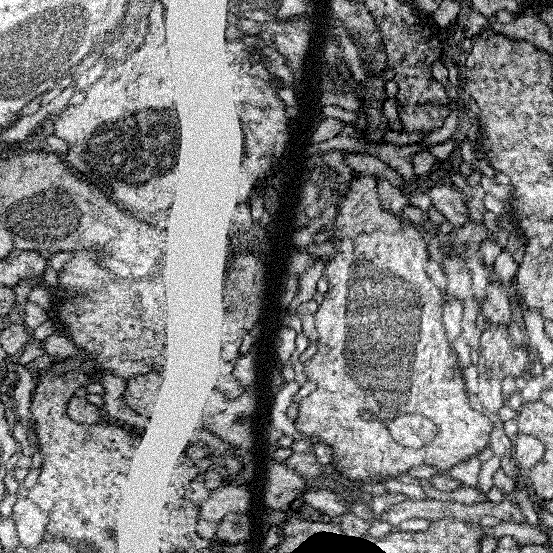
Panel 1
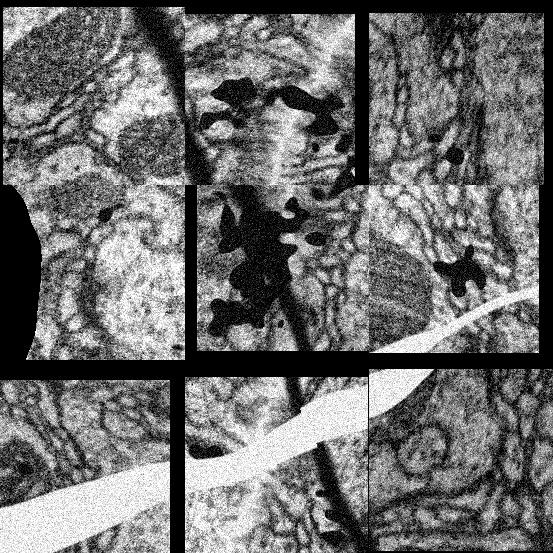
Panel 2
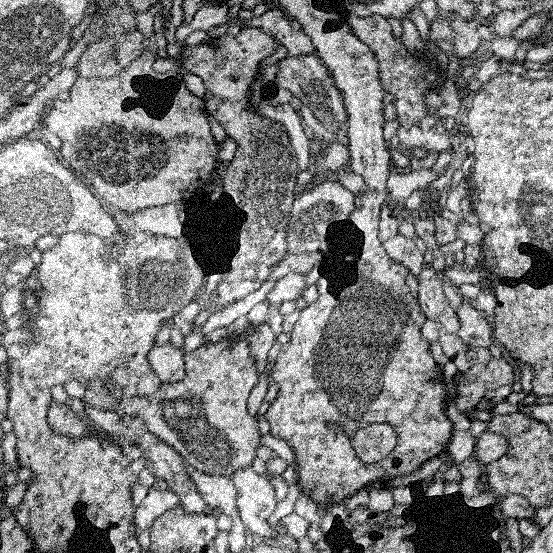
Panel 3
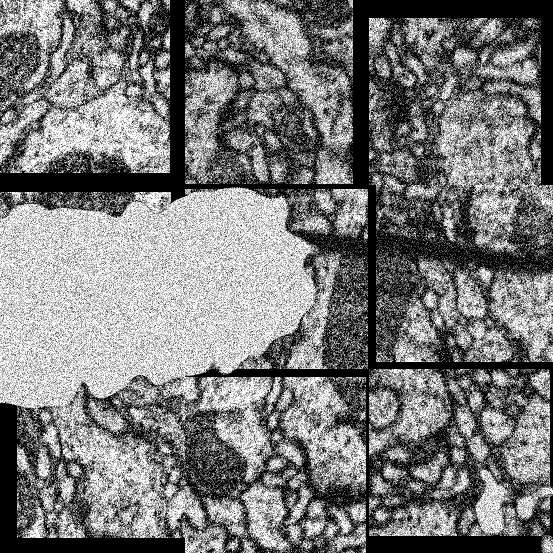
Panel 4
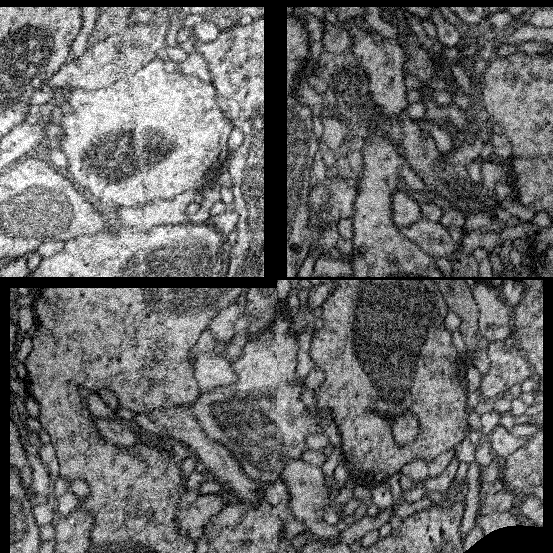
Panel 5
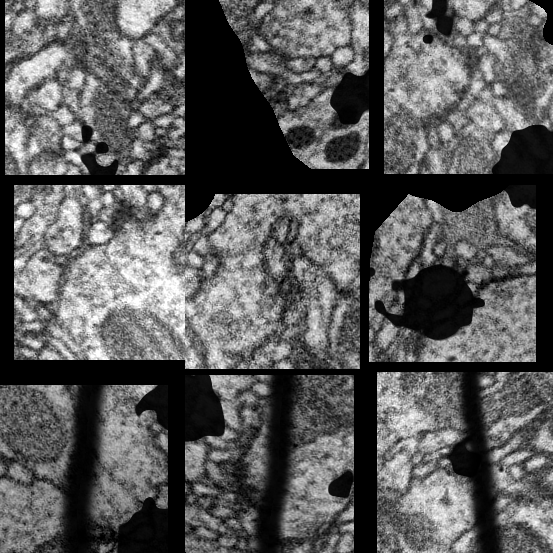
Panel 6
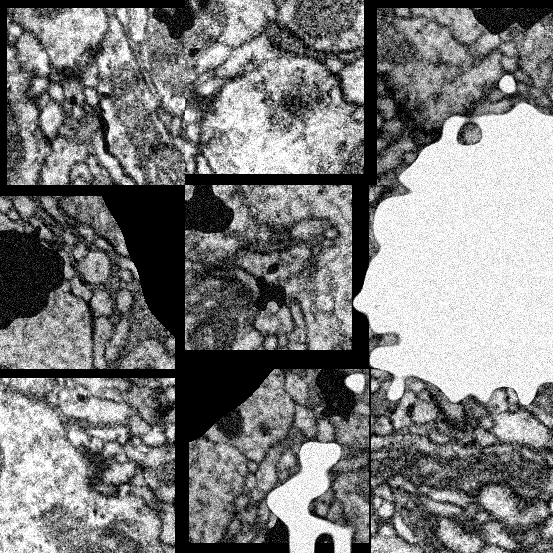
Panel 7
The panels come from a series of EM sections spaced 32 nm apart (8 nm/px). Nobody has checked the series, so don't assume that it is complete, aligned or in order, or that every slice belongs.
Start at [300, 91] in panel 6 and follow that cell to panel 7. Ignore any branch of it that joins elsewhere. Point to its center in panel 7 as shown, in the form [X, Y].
[298, 390]

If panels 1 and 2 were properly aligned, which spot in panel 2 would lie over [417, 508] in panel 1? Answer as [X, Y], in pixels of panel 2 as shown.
[412, 539]

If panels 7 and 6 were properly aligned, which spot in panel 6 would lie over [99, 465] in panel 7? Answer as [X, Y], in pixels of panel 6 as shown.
[130, 214]

